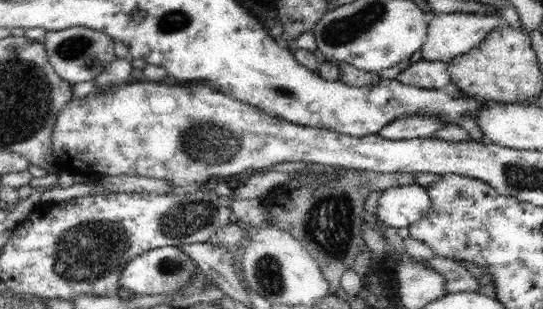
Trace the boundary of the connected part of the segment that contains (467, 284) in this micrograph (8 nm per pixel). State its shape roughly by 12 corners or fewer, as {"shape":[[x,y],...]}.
{"shape":[[454,259],[424,263],[446,277],[446,292],[478,290],[475,278]]}

